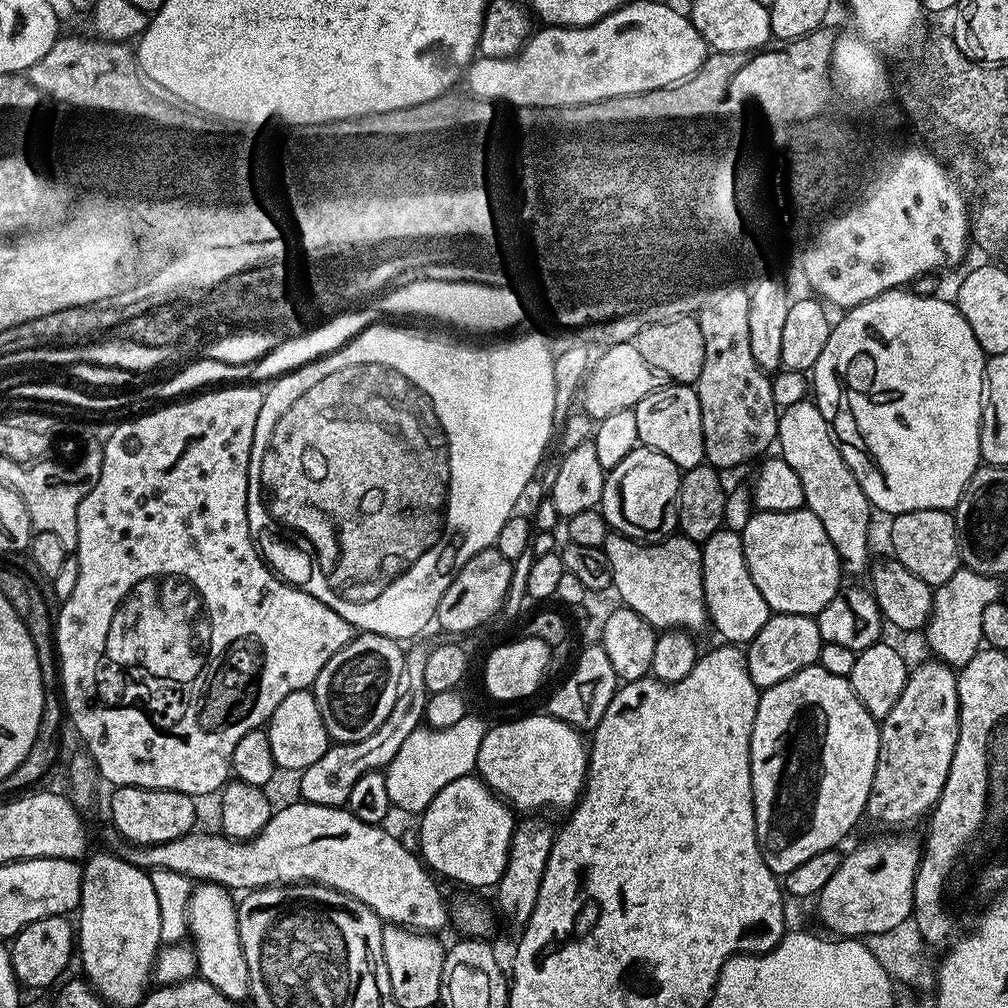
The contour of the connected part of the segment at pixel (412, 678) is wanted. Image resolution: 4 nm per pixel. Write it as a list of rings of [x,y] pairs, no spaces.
[[[413,643],[404,653],[404,665],[402,666],[402,678],[398,678],[398,698],[394,702],[386,722],[370,734],[370,738],[362,738],[358,742],[349,744],[333,743],[314,762],[314,766],[306,766],[304,771],[299,773],[300,796],[299,799],[305,804],[317,804],[318,806],[330,806],[338,808],[347,805],[350,798],[350,790],[354,790],[354,782],[362,778],[362,774],[375,772],[377,770],[387,769],[389,762],[402,750],[402,742],[414,734],[416,728],[421,727],[426,702],[429,693],[426,690],[426,658],[428,657],[428,648],[425,645]]]

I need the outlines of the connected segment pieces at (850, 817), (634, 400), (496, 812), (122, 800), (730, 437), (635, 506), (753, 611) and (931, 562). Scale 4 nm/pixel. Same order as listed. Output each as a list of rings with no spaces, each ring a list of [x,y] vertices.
[[[814,663],[798,670],[798,674],[790,674],[782,682],[763,689],[758,702],[758,714],[754,714],[754,730],[752,731],[752,745],[750,746],[750,758],[752,759],[752,801],[754,802],[754,814],[756,815],[756,845],[760,847],[762,858],[766,866],[777,877],[783,876],[794,866],[802,866],[814,854],[822,854],[822,850],[830,850],[840,846],[840,843],[848,836],[848,831],[859,822],[860,816],[865,815],[868,799],[872,793],[874,782],[874,770],[878,766],[878,750],[880,749],[880,726],[878,721],[862,706],[858,694],[854,694],[852,681],[849,677],[830,674],[820,663]]]
[[[635,343],[610,345],[601,352],[604,353],[591,361],[586,383],[582,388],[582,410],[593,421],[598,422],[606,418],[606,414],[614,414],[618,410],[635,409],[636,404],[646,398],[646,394],[669,383],[662,370],[654,370],[654,366],[650,366],[650,362],[646,362],[642,354],[638,354]]]
[[[469,774],[442,786],[420,820],[419,855],[437,877],[457,880],[472,888],[491,889],[506,870],[514,812],[479,775]]]
[[[117,787],[112,796],[112,824],[133,845],[161,844],[193,831],[197,801],[181,792],[161,788]]]
[[[732,284],[729,288],[710,291],[708,304],[695,315],[698,326],[702,326],[702,342],[706,342],[706,359],[702,362],[702,374],[695,382],[698,402],[702,409],[704,457],[707,463],[718,470],[740,466],[777,441],[777,422],[780,409],[774,402],[769,373],[754,362],[754,350],[750,350],[750,298],[749,289]]]
[[[638,446],[618,466],[607,469],[599,510],[613,533],[641,542],[667,540],[680,522],[681,469],[658,454],[658,450]]]
[[[721,527],[710,539],[703,541],[702,554],[702,590],[708,607],[708,624],[716,627],[721,641],[733,646],[747,646],[766,626],[770,609],[766,598],[754,586],[750,570],[746,566],[746,554],[742,546],[740,532],[731,527]]]
[[[910,510],[898,512],[891,517],[892,529],[888,536],[892,539],[891,555],[911,574],[922,578],[931,586],[939,586],[958,571],[960,563],[960,543],[956,537],[956,517],[948,510]]]

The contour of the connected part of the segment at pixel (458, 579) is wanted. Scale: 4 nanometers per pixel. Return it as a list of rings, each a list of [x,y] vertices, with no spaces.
[[[495,546],[474,554],[474,558],[470,558],[470,562],[458,570],[446,594],[442,594],[435,623],[441,624],[448,632],[472,632],[482,627],[496,611],[499,613],[503,609],[508,588],[512,584],[513,567],[513,561],[506,559]]]

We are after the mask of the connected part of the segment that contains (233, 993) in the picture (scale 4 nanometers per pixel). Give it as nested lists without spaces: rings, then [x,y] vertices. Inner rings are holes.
[[[197,883],[188,903],[188,930],[196,949],[199,979],[210,982],[210,986],[226,994],[226,998],[243,1002],[250,996],[250,972],[246,970],[246,958],[238,930],[238,904],[235,899],[232,901],[232,896],[233,893],[221,884]]]

